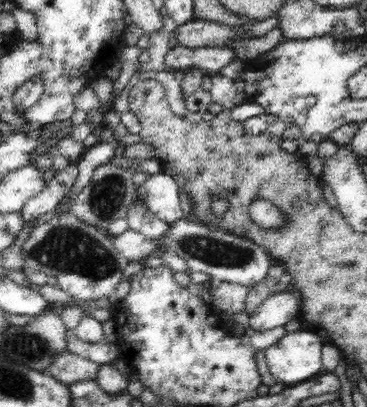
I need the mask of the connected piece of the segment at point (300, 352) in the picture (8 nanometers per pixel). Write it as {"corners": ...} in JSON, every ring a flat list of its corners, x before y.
{"corners":[[312,329,287,332,281,341,265,349,271,375,286,386,293,386,323,373,325,343]]}

